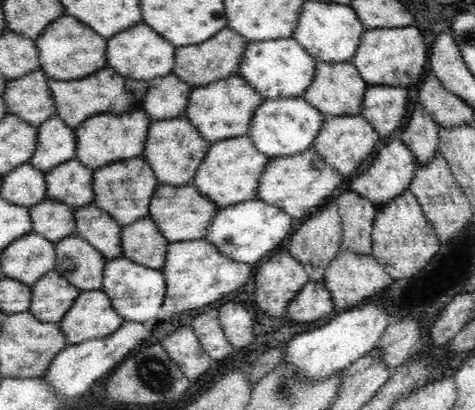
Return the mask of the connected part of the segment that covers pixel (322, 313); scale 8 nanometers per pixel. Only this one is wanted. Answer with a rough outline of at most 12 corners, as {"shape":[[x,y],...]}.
{"shape":[[309,280],[286,315],[309,323],[335,315],[331,292]]}

